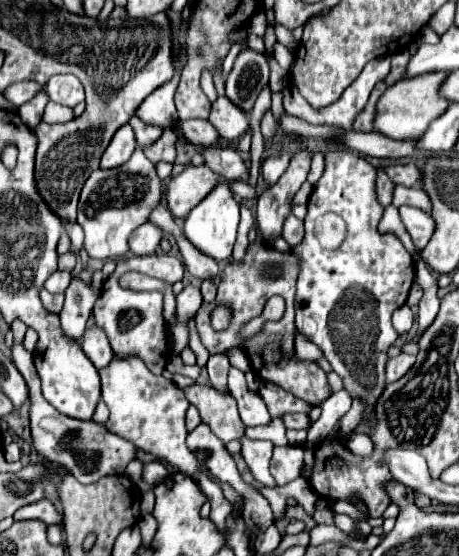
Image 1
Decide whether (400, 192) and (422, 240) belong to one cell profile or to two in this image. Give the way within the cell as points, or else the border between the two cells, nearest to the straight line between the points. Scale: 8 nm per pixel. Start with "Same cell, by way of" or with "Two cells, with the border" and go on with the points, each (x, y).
Two cells, with the border (399, 208), (402, 206), (411, 206), (416, 207), (417, 209), (422, 209), (427, 213), (430, 213)

